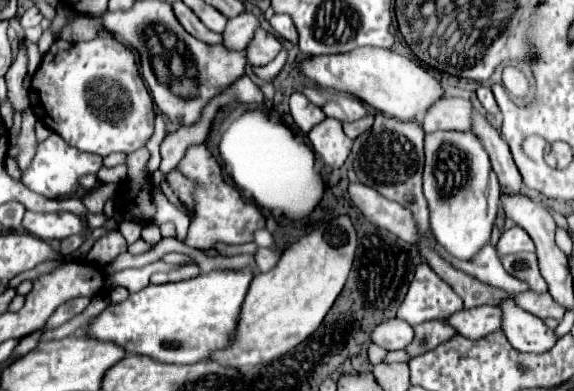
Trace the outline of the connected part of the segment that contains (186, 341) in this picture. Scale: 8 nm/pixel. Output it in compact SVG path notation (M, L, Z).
M250 268L244 270L212 270L208 274L198 274L192 280L174 284L148 284L140 292L130 294L124 302L110 304L102 314L98 314L86 328L86 336L96 336L96 340L114 340L128 354L142 354L164 364L196 364L208 360L214 350L222 350L230 344L230 334L236 328L238 312L244 302L252 280Z

